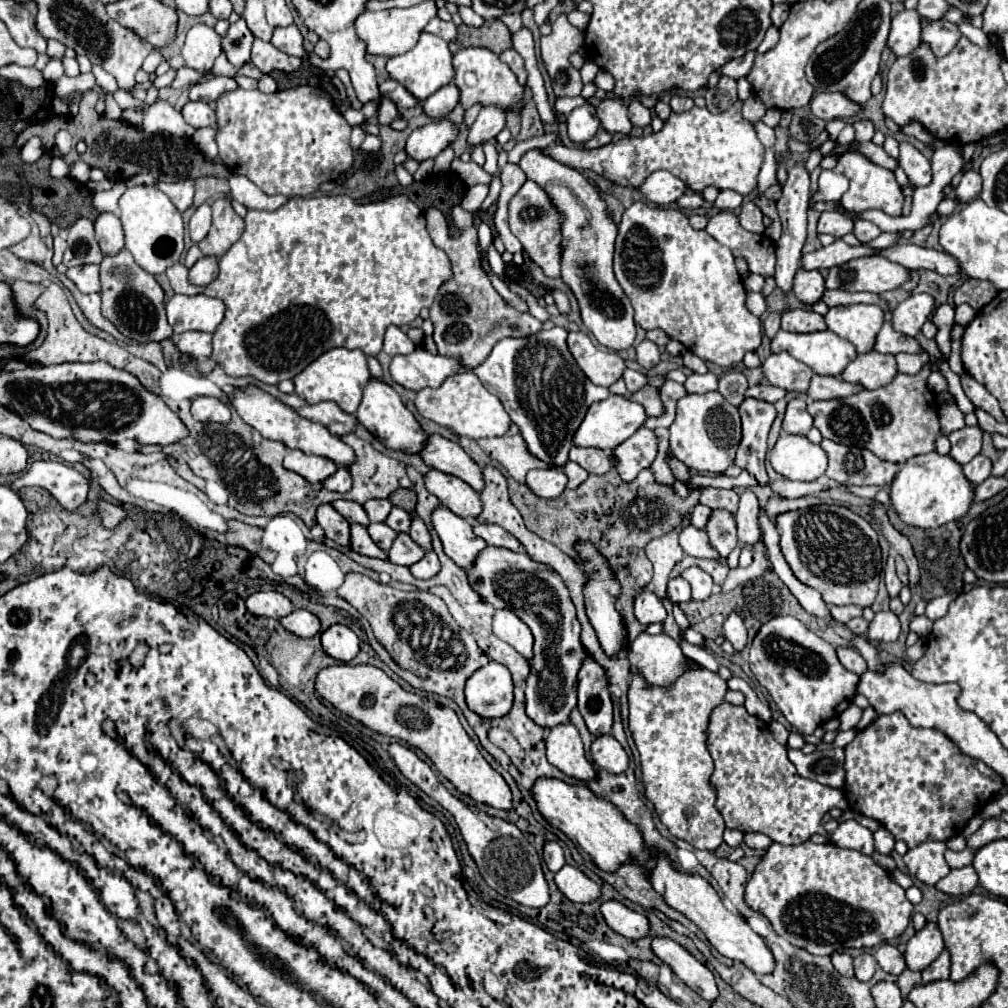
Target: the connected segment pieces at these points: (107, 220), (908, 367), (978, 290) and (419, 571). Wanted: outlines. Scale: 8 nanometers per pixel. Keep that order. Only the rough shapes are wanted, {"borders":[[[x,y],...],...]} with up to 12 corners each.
{"borders":[[[112,212],[98,214],[96,240],[104,254],[124,248],[122,222]],[[926,350],[916,354],[898,354],[902,374],[918,374],[930,362]],[[970,278],[956,288],[956,306],[982,310],[994,296],[990,282]],[[426,552],[420,562],[410,566],[414,578],[428,580],[440,572],[436,552]]]}

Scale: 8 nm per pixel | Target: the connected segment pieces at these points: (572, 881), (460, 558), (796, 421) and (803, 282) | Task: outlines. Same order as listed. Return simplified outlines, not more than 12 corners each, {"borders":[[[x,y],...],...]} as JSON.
{"borders":[[[574,866],[554,882],[570,902],[594,902],[600,886]],[[446,506],[432,514],[446,556],[472,568],[486,542]],[[800,398],[788,402],[782,430],[808,434],[812,416]],[[798,268],[794,294],[802,304],[816,304],[824,294],[818,270]]]}

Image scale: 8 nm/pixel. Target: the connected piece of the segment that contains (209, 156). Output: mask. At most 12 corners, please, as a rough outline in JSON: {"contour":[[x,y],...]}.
{"contour":[[198,128],[194,144],[214,164],[216,128]]}

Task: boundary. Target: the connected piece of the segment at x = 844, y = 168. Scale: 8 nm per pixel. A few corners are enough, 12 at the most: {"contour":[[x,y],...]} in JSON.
{"contour":[[858,152],[840,156],[834,172],[850,180],[848,212],[876,208],[902,214],[904,196],[892,170]]}

